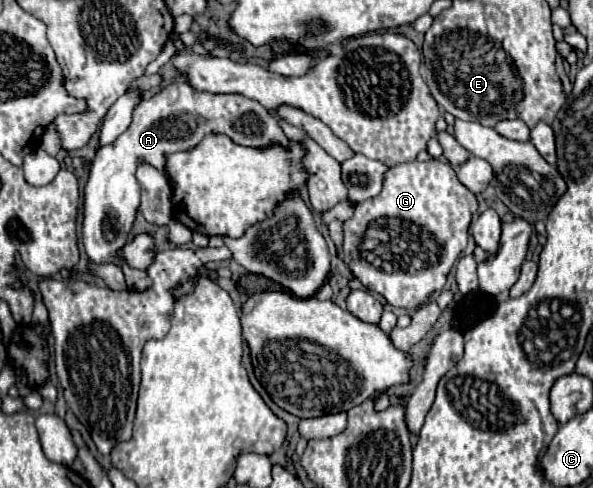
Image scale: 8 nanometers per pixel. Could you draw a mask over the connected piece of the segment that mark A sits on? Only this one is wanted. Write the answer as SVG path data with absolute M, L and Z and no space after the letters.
M174 81L156 95L142 99L134 109L132 125L114 143L108 143L96 151L94 165L90 167L90 177L84 189L82 241L88 257L94 263L116 263L126 271L128 289L146 291L152 287L150 277L136 277L136 273L114 255L126 243L128 231L140 205L140 187L134 175L138 165L150 163L168 177L166 157L176 151L194 149L202 137L212 133L228 135L234 143L246 147L266 147L272 143L288 145L276 119L270 117L262 103L244 95L196 91L188 81Z

